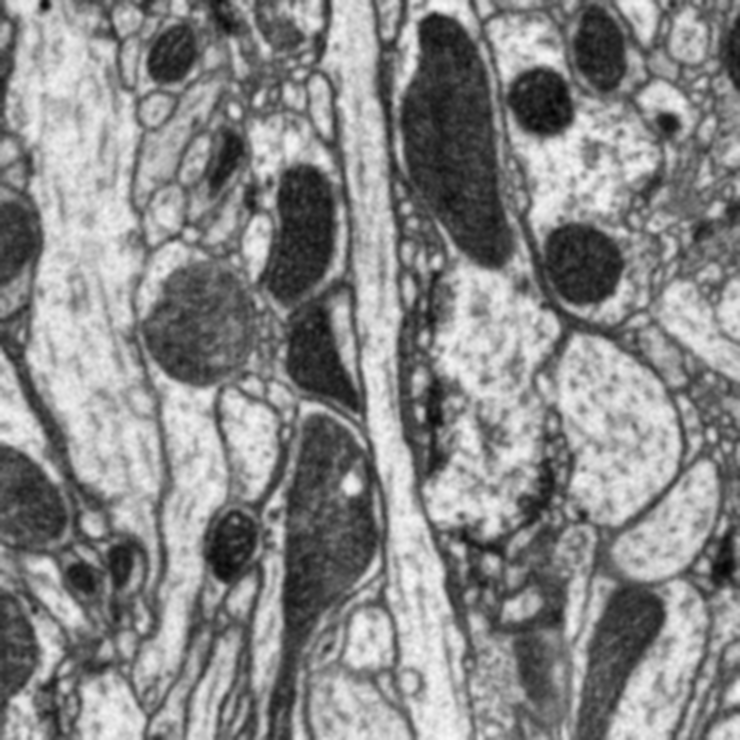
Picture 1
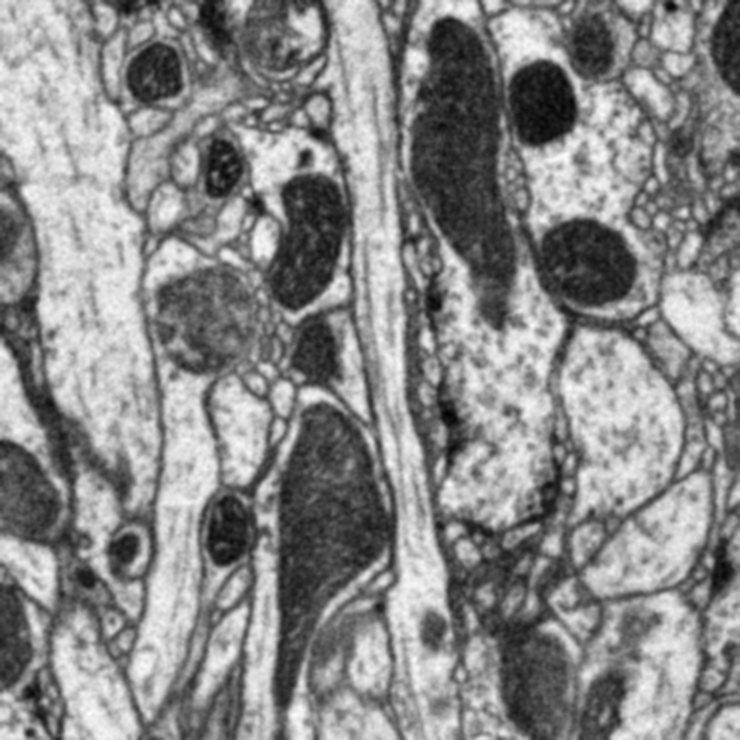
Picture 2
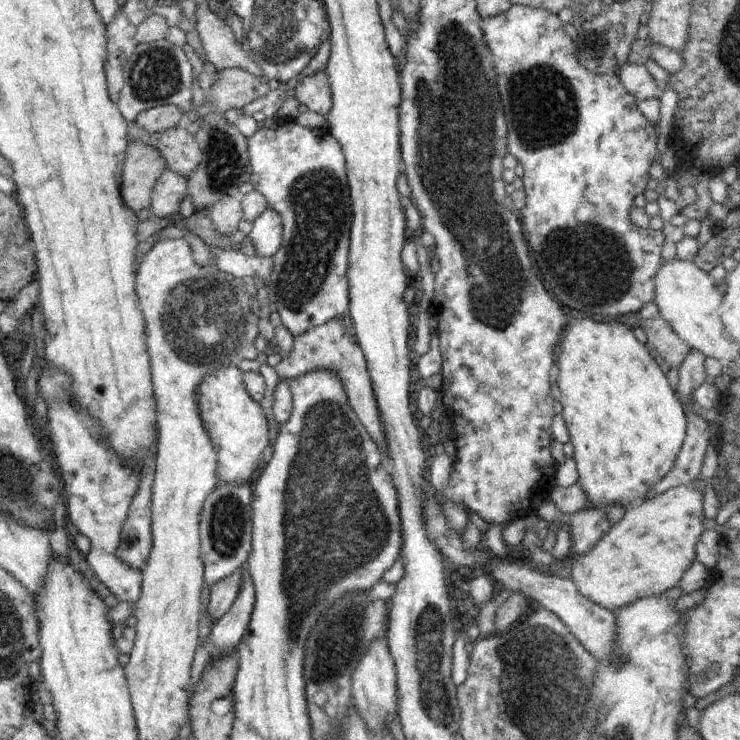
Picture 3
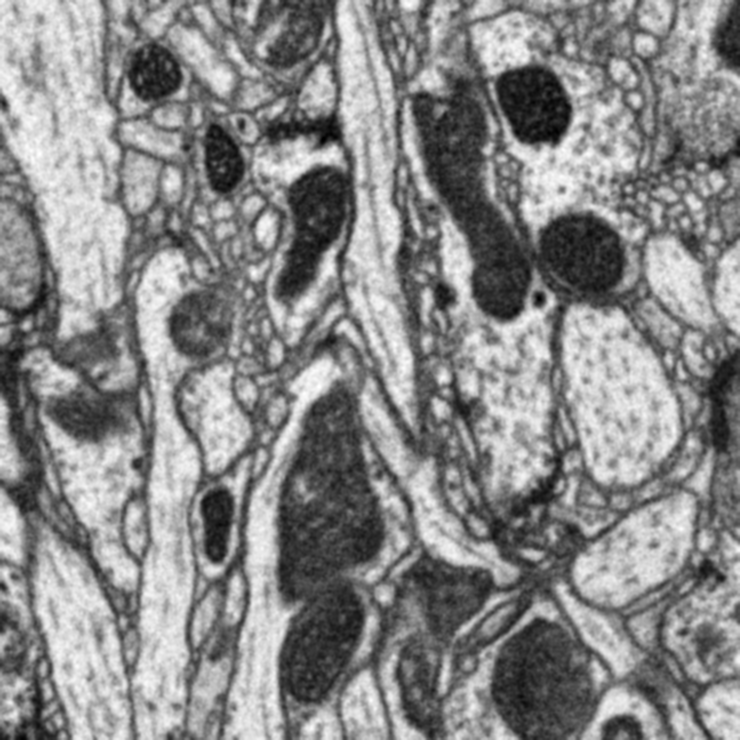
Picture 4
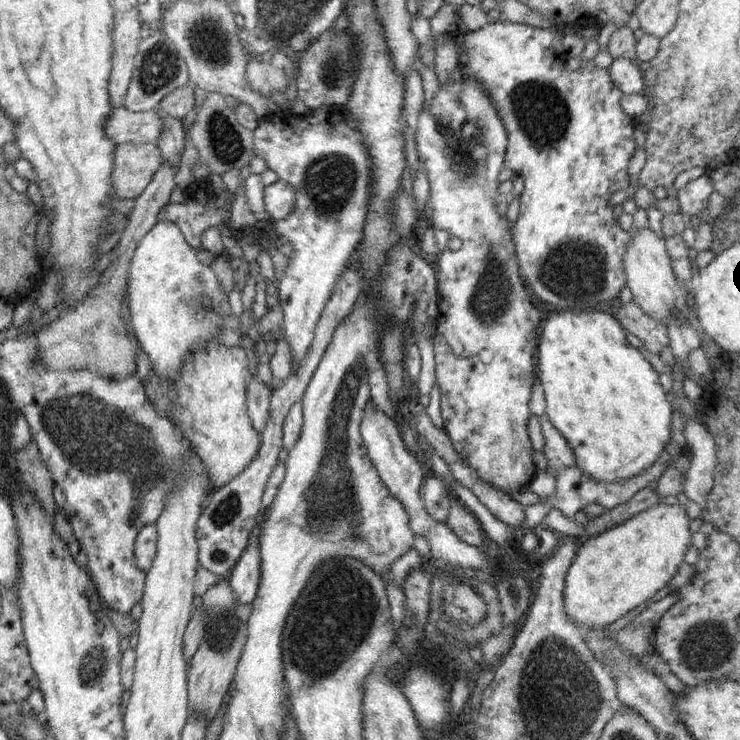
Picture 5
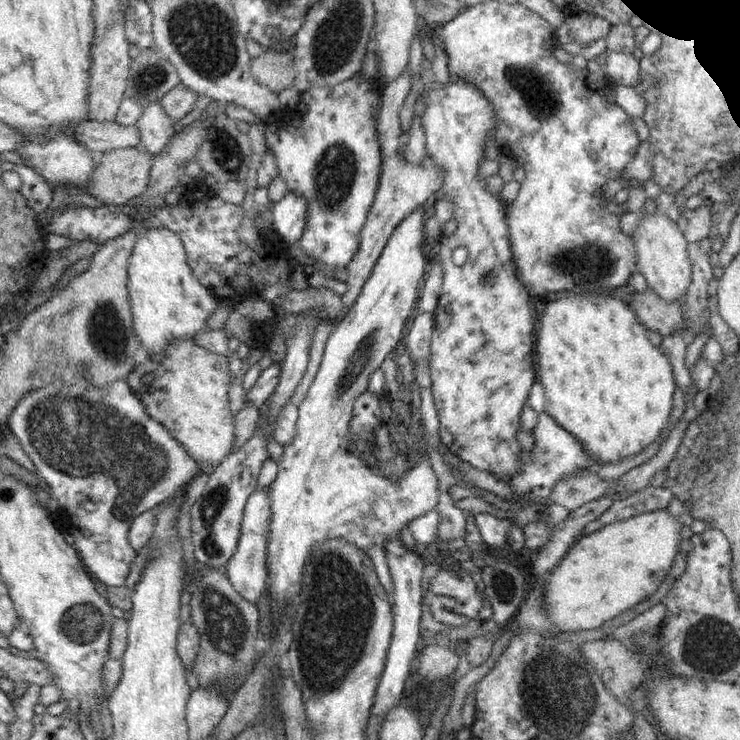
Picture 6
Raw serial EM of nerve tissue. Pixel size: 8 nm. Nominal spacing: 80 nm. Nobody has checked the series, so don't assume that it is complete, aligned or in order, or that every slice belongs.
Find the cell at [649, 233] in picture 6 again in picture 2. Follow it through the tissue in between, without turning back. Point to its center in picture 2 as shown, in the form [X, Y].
[688, 301]

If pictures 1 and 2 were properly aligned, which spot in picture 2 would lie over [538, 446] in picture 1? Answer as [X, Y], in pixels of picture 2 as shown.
[548, 445]

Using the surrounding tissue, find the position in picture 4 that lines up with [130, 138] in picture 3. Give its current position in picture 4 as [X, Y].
[131, 137]

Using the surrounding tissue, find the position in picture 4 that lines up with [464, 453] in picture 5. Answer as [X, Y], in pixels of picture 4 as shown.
[486, 444]

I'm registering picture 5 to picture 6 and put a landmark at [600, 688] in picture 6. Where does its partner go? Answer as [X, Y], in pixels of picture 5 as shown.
[601, 691]

